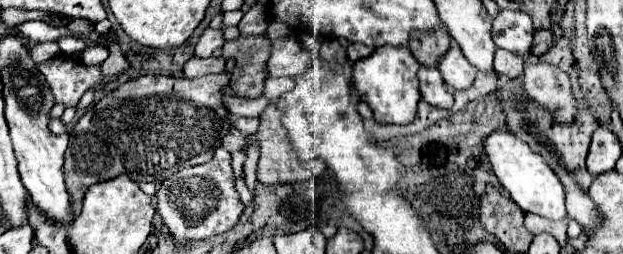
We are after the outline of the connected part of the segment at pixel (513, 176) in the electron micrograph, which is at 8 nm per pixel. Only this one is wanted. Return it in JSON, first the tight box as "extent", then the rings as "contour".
{"extent":[482,129,566,219],"contour":[[[508,129],[494,131],[482,139],[484,153],[488,155],[488,161],[500,181],[500,185],[508,191],[510,199],[516,201],[524,211],[536,213],[546,219],[562,219],[566,215],[564,207],[564,187],[552,167],[544,161],[544,157],[530,149],[530,145],[516,135],[512,135]]]}

